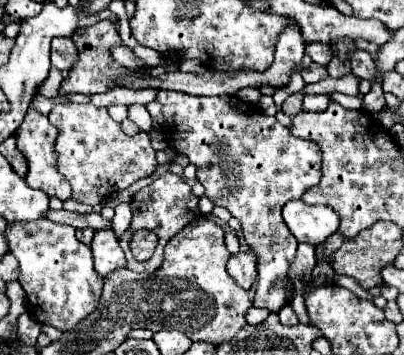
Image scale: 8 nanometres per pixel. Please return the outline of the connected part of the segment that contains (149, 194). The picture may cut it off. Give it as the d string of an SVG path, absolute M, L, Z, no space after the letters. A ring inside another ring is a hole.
M164 173L162 177L158 177L156 181L152 181L148 187L140 189L134 197L132 197L132 223L128 227L128 231L122 235L120 239L120 245L126 253L126 267L132 269L132 271L138 271L138 273L152 273L156 269L160 269L160 263L164 261L164 247L166 243L178 233L182 231L188 223L194 223L196 219L204 217L198 209L198 197L192 193L192 187L176 173ZM140 229L148 229L148 231L154 231L158 235L158 245L156 245L156 251L154 255L148 259L148 261L136 261L132 251L130 251L130 239L136 231Z

